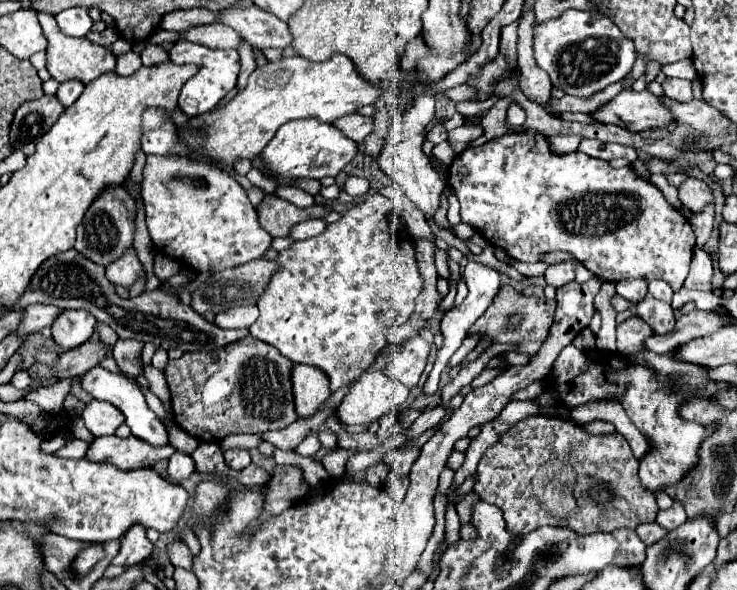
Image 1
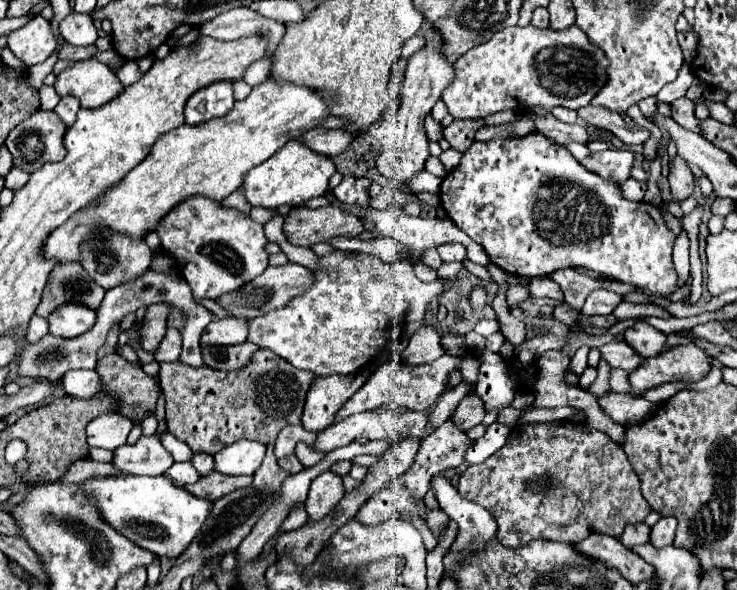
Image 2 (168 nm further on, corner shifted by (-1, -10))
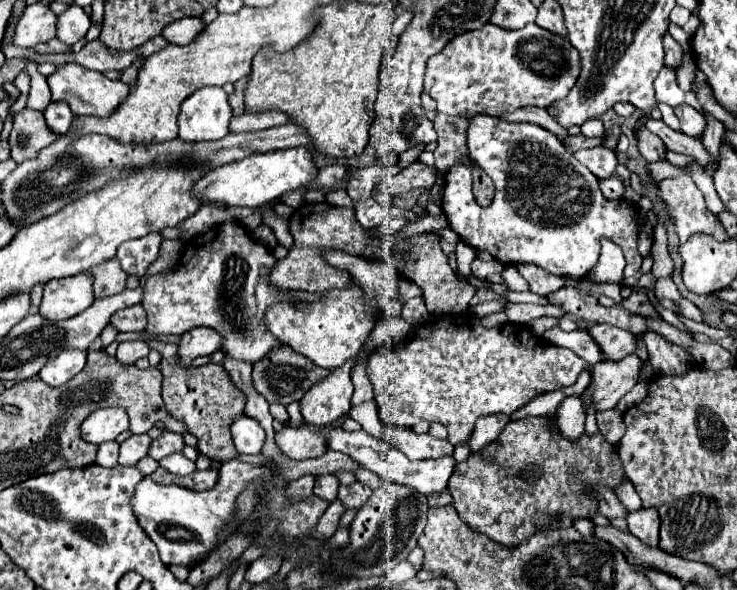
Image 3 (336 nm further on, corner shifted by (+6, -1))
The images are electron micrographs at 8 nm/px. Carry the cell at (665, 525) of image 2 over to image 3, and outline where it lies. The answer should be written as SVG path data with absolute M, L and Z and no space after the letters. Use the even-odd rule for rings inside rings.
M655 507L651 509L639 509L627 515L627 523L629 523L629 531L641 539L645 545L659 545L659 513Z

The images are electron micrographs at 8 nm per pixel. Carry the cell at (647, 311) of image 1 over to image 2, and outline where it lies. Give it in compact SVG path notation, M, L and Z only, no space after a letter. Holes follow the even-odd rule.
M638 322L636 326L624 332L624 342L630 344L630 348L634 348L634 352L638 352L638 356L642 358L658 356L664 346L664 340L666 340L666 334L658 332L656 328L644 322Z

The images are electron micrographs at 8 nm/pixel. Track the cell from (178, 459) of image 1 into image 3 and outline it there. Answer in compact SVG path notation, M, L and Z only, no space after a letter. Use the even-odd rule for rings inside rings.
M173 453L173 455L167 455L165 459L159 461L159 465L163 469L167 469L169 473L173 475L189 475L195 471L195 463L189 461L183 453Z

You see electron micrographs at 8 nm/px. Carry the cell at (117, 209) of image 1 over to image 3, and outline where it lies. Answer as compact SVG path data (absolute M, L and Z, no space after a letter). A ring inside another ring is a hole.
M117 257L107 259L103 263L99 263L97 267L85 271L87 275L93 277L93 291L95 297L103 297L103 295L115 295L121 293L125 289L125 281L127 281L127 273L123 271L121 263Z

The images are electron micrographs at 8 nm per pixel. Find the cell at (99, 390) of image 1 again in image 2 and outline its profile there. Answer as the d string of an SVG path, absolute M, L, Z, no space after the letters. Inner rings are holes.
M70 370L60 378L62 388L78 398L90 398L100 392L100 378L94 370Z

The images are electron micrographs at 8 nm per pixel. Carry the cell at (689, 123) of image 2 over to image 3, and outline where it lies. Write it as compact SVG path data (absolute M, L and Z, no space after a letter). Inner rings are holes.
M679 105L679 107L675 107L675 115L679 117L679 121L681 121L681 131L685 133L685 135L689 135L689 137L697 137L697 135L701 135L703 133L703 129L705 129L705 119L703 119L703 115L697 111L697 109L693 109L691 105Z

